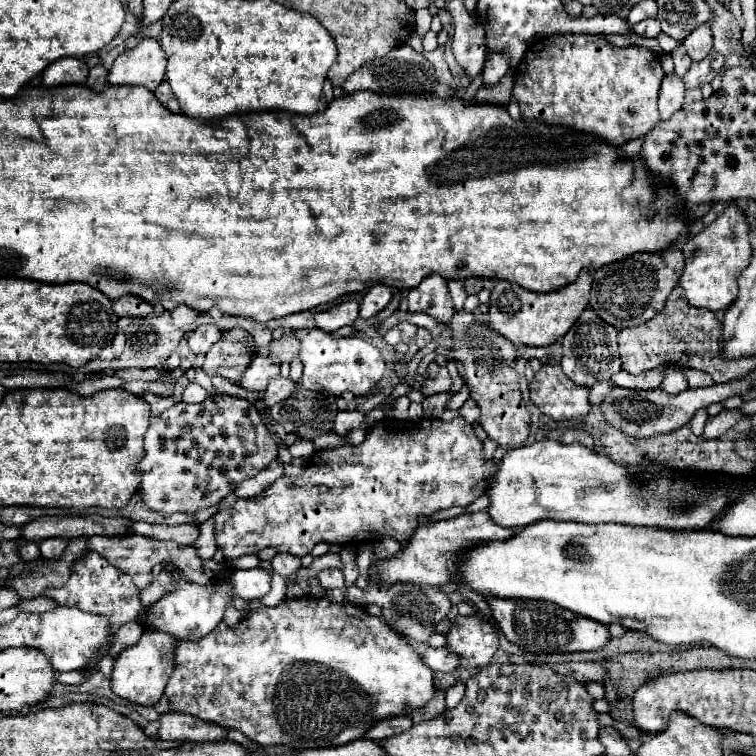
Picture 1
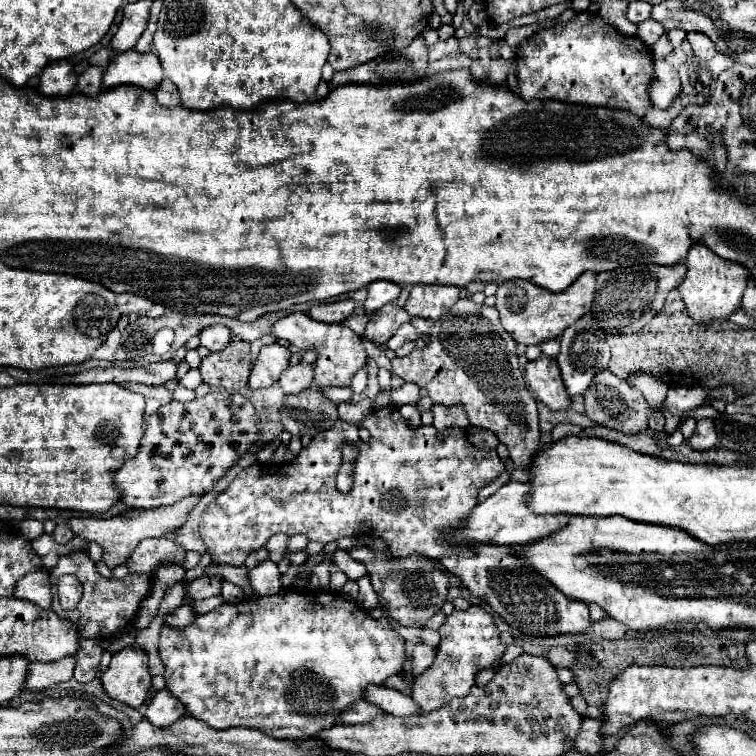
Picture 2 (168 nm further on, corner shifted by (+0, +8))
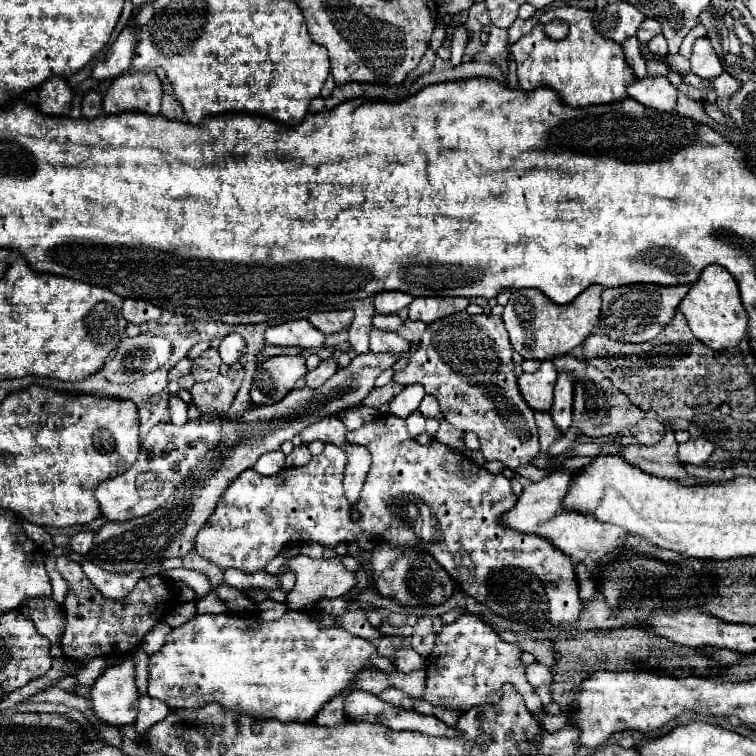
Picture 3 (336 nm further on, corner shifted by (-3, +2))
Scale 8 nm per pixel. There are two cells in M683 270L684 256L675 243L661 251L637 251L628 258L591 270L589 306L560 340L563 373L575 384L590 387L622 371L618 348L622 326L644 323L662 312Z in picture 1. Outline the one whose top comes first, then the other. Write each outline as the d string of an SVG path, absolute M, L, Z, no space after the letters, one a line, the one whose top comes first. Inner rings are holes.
M675 243L661 251L637 251L628 258L591 270L589 306L602 318L602 321L618 326L619 331L622 326L644 323L663 311L665 301L677 287L683 270L684 256Z
M590 306L579 315L570 330L562 336L562 359L560 366L563 373L575 384L590 387L595 382L609 380L621 369L619 355L618 326L612 326L602 321L602 318Z

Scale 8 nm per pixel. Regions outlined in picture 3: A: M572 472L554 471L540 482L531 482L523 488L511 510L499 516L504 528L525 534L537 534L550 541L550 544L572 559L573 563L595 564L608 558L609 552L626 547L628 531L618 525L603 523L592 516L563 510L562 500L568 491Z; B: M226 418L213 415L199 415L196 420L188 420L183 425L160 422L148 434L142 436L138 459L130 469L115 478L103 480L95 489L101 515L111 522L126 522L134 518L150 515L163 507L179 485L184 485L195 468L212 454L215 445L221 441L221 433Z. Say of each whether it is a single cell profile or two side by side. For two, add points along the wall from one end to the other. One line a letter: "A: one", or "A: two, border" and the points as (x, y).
A: one
B: one

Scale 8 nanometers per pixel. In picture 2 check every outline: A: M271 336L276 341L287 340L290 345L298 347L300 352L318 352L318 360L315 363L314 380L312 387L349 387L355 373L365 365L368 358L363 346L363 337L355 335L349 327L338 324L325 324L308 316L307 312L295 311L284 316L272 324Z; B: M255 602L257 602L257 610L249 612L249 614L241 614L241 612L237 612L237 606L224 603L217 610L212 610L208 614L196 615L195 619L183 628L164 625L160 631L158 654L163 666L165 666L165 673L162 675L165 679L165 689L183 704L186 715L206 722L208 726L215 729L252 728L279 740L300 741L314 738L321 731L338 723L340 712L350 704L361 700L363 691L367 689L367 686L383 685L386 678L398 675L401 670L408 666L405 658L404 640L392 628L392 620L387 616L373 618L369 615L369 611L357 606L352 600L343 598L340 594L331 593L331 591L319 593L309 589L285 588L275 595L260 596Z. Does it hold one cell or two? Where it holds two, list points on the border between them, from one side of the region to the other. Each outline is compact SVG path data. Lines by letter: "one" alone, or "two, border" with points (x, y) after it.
A: one
B: one

